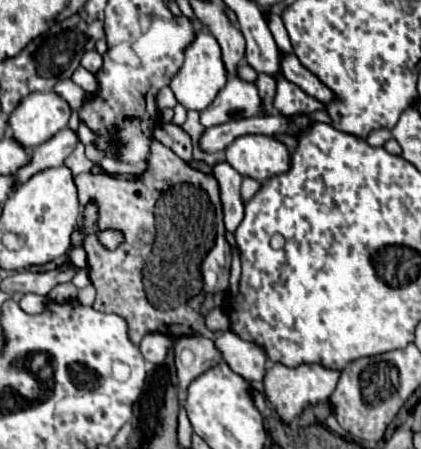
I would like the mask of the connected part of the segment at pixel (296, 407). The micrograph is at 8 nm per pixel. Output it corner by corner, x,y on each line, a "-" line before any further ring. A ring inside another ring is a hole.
273,364
271,368
267,368
265,378
263,378
265,400
277,412
277,416
281,418
283,424
291,424
295,418
299,418
299,414
303,412
305,406
327,402
331,392
335,390
337,380
339,380
337,370
327,370
319,364
301,364
297,368
287,368
283,364

